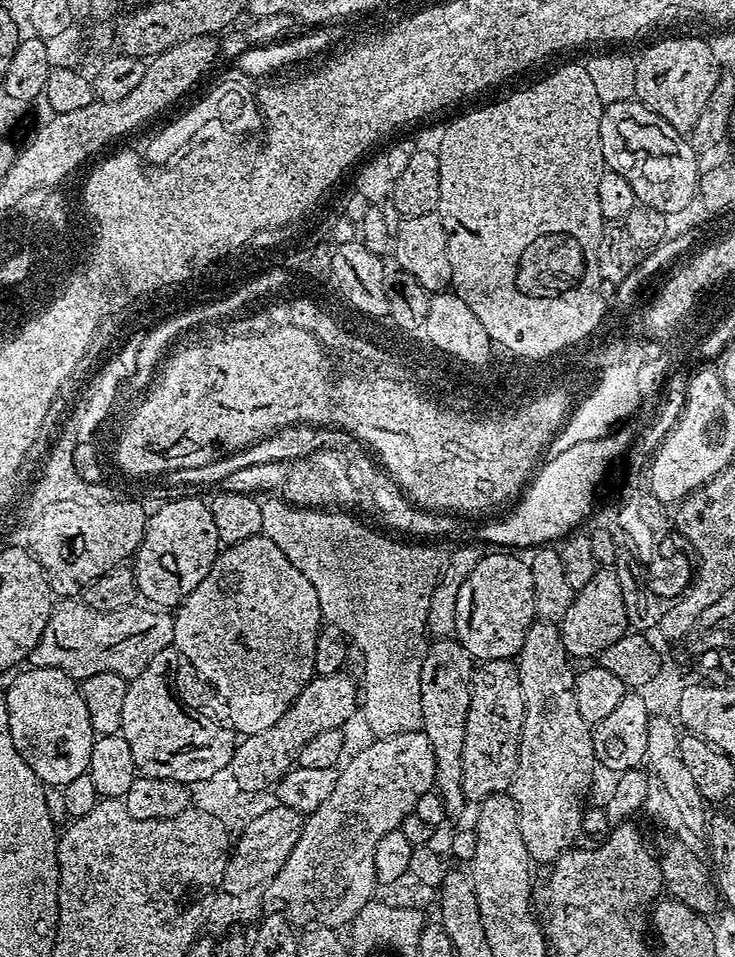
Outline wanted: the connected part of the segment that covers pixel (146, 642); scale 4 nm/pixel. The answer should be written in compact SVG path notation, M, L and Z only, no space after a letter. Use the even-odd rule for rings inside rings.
M61 599L59 602L53 603L52 613L42 634L35 646L28 651L27 663L34 668L53 668L77 682L102 672L113 672L130 681L138 674L142 674L146 662L150 662L150 658L154 658L154 654L158 654L158 650L167 648L173 643L173 613L161 610L156 606L140 607L120 608L117 612L99 612L89 604L85 604L83 599Z

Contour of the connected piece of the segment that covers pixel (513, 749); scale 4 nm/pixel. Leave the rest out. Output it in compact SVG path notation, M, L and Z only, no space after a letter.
M486 660L473 671L469 713L466 714L465 745L462 748L462 788L467 801L479 802L496 792L505 793L512 785L520 756L520 735L524 729L522 682L512 660Z

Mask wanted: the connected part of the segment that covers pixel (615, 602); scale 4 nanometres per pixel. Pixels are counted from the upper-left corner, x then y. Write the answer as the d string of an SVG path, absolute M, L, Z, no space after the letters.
M597 567L594 578L586 582L572 597L570 610L566 610L563 620L559 621L560 637L566 646L569 657L599 657L606 646L618 642L629 631L626 606L622 602L622 586L618 583L615 567Z

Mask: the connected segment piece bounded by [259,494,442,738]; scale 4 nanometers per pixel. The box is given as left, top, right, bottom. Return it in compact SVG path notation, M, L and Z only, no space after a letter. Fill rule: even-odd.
M264 494L259 497L262 506L262 534L266 538L270 538L270 542L274 542L274 546L278 546L278 550L282 550L282 554L286 554L286 558L290 558L290 562L302 574L306 574L306 578L310 582L310 586L314 586L314 590L318 594L318 602L320 603L321 617L327 623L338 626L343 630L349 638L349 641L358 651L364 655L364 684L362 680L362 716L364 712L364 720L368 723L368 728L373 733L373 737L393 736L394 734L406 734L407 732L419 732L423 729L421 695L419 693L419 678L422 677L422 664L426 653L426 627L428 625L428 610L430 608L430 594L434 590L437 580L440 579L442 571L442 556L440 560L440 552L436 548L419 548L419 543L406 542L410 544L399 544L396 540L387 540L384 536L379 536L376 532L371 532L368 528L363 528L356 520L351 520L348 514L340 510L309 510L307 508L298 508L288 504L278 496Z

